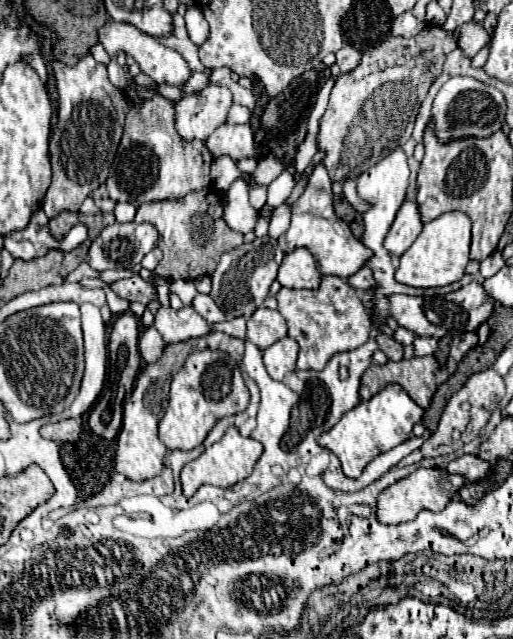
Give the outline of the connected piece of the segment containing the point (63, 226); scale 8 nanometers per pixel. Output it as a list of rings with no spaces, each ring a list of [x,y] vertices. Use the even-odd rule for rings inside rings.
[[[64,211],[64,213],[56,215],[54,219],[50,219],[50,229],[54,231],[54,237],[62,239],[74,225],[80,225],[80,223],[90,229],[90,225],[94,225],[96,221],[94,221],[92,215],[80,215],[80,213],[68,213],[68,211]]]

